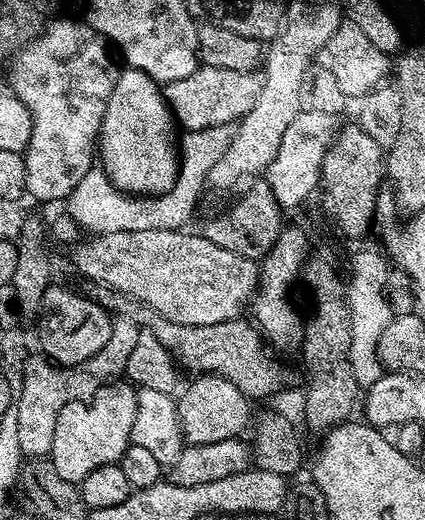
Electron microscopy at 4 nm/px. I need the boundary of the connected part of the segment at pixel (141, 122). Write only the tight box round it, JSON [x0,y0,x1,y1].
[98,69,180,196]

